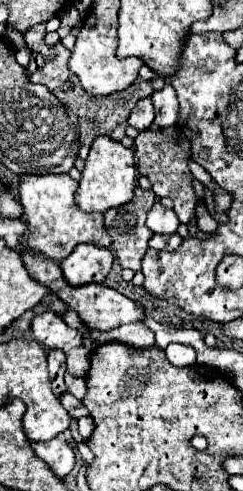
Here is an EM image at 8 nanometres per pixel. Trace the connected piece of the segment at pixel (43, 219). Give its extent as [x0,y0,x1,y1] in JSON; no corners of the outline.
[17,175,111,259]

